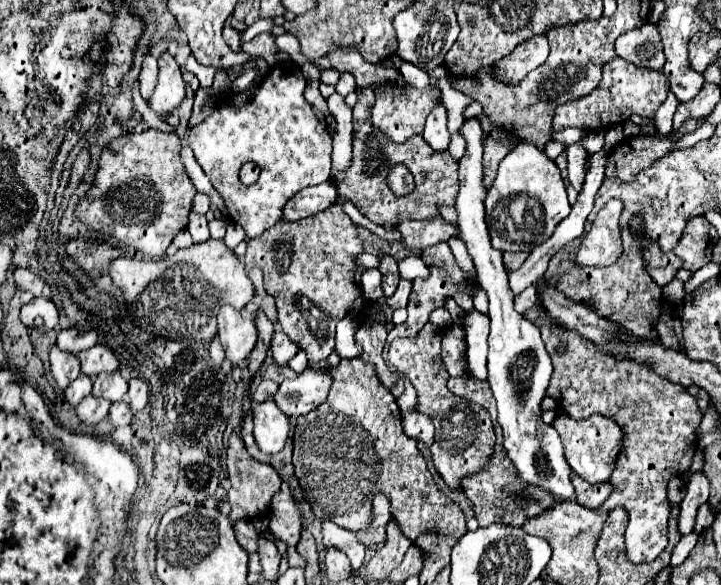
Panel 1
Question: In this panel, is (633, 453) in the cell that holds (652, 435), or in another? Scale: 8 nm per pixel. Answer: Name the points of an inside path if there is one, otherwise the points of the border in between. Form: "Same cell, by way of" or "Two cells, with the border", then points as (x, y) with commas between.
Same cell, by way of (643, 442)

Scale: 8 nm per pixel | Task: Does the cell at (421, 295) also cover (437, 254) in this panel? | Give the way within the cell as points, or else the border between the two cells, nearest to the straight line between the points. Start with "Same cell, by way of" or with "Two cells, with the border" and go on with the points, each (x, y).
Two cells, with the border (429, 266), (436, 265), (444, 269), (456, 285), (464, 285), (467, 281)

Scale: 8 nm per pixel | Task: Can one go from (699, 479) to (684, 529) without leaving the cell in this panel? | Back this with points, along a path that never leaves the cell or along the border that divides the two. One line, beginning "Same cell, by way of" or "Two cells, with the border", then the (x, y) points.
Same cell, by way of (686, 504)

